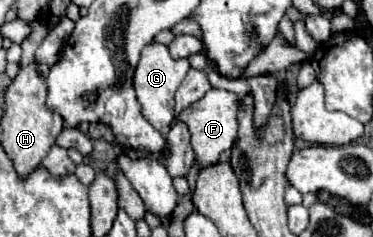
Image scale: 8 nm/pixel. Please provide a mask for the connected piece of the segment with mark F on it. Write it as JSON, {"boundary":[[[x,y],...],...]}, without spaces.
{"boundary":[[[210,89],[200,101],[192,103],[192,107],[186,107],[178,115],[178,119],[186,123],[190,131],[190,145],[194,149],[198,167],[208,167],[208,165],[218,163],[220,155],[232,147],[236,139],[236,129],[238,129],[238,121],[236,121],[238,103],[240,99],[234,93],[222,91],[222,89]]]}

